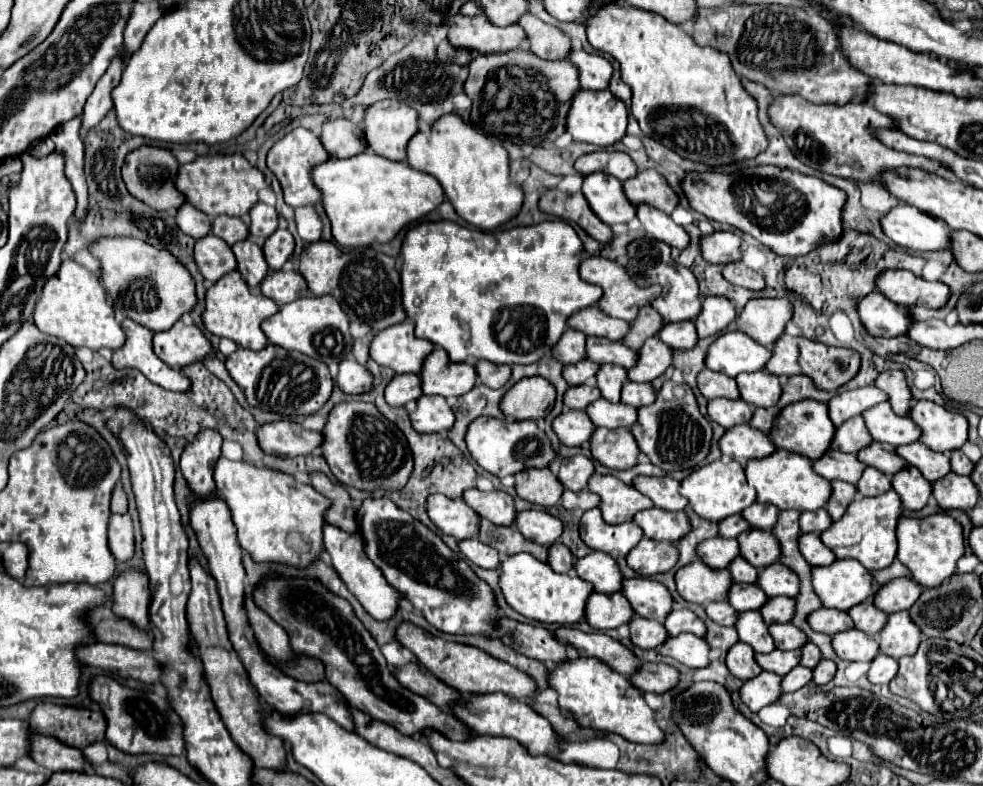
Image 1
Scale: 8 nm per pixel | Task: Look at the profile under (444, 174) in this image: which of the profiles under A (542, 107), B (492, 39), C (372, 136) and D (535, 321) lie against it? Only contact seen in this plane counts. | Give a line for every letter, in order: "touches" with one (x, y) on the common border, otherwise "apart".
A: touches (483, 132)
B: apart
C: touches (407, 144)
D: touches (480, 229)

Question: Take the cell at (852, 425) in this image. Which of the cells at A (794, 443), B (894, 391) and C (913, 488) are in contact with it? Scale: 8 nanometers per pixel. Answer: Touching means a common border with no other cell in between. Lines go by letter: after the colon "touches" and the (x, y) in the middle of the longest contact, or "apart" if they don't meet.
A: touches (832, 437)
B: apart
C: apart

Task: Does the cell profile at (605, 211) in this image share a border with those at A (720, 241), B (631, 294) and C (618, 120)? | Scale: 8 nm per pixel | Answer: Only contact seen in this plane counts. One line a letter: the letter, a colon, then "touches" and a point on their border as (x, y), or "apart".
A: apart
B: apart
C: apart

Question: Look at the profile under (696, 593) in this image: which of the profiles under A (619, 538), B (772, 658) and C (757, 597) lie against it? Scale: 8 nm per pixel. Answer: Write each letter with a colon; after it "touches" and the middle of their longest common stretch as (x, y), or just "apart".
A: apart
B: apart
C: touches (727, 591)

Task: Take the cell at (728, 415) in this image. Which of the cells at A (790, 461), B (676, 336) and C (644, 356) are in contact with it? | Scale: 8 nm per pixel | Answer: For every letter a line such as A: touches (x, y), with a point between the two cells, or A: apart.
A: apart
B: apart
C: apart

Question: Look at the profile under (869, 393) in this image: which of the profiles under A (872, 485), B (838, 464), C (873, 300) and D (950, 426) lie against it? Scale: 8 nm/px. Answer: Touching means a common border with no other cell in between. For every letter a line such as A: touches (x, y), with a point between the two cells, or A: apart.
A: apart
B: apart
C: apart
D: apart

